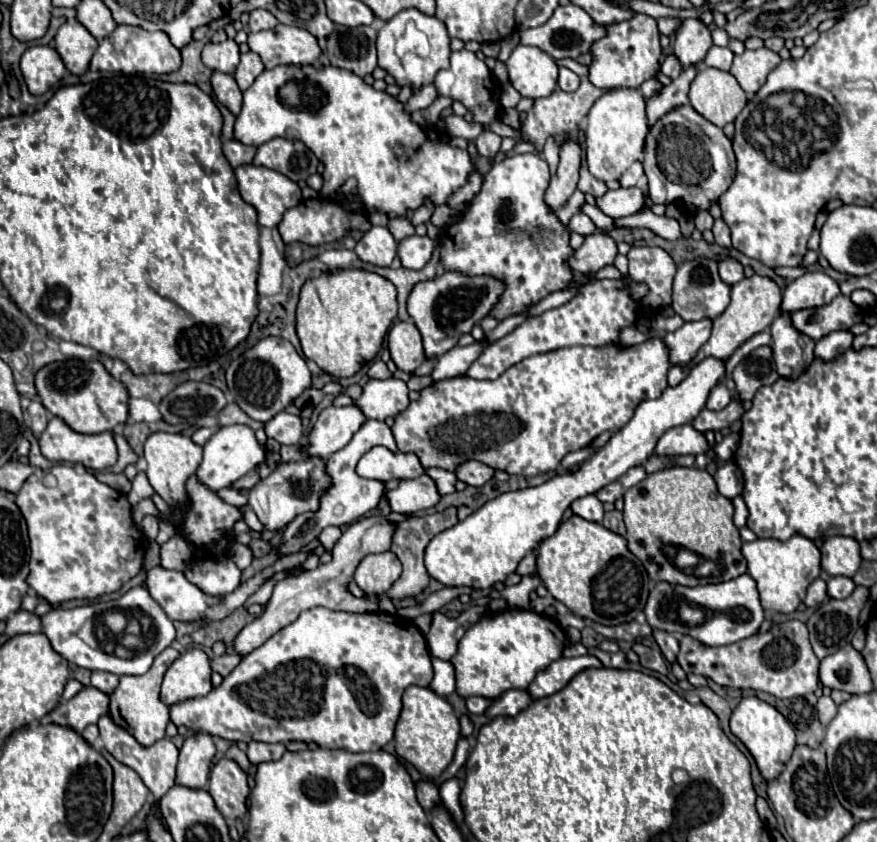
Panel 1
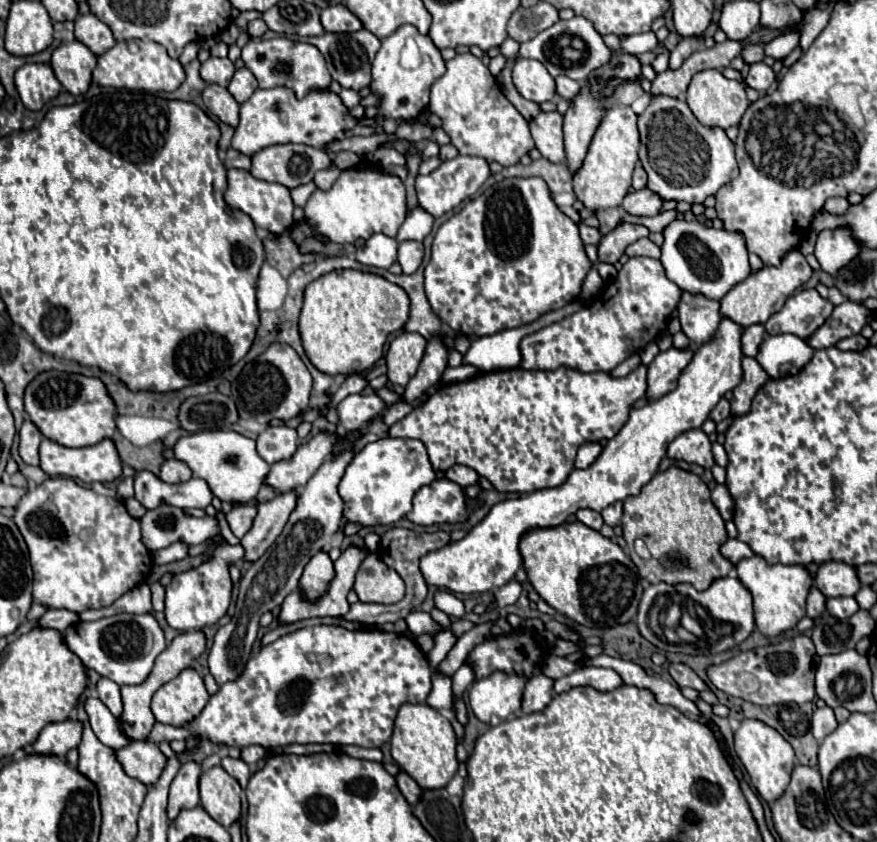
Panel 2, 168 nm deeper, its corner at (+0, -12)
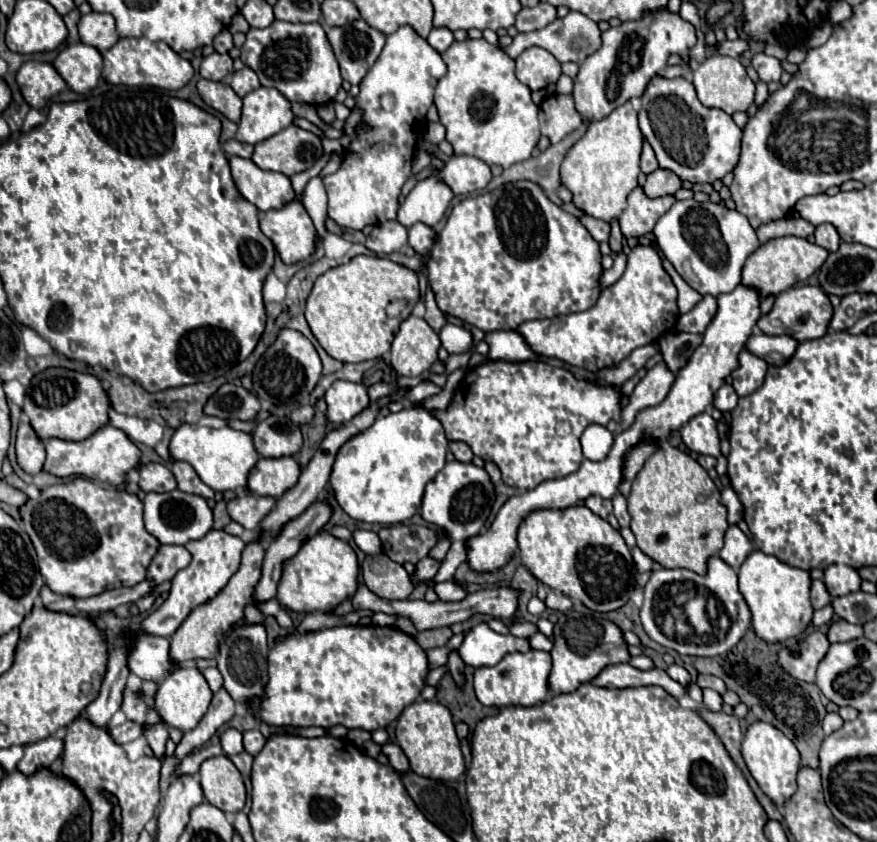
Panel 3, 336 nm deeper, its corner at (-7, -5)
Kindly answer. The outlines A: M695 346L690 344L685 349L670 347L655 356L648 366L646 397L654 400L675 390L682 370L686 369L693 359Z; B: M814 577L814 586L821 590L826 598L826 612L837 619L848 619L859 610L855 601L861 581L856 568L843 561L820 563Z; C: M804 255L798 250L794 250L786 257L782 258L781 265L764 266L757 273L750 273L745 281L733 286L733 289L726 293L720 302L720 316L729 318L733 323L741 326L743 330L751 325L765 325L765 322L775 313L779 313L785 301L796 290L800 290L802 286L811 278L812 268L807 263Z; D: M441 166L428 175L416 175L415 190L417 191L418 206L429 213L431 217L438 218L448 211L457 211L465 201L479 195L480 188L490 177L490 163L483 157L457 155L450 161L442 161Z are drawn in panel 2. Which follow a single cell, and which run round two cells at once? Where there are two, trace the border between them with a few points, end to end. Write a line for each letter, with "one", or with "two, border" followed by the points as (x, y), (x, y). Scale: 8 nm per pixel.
A: one
B: two, border (853, 596), (841, 595), (826, 598)
C: one
D: one

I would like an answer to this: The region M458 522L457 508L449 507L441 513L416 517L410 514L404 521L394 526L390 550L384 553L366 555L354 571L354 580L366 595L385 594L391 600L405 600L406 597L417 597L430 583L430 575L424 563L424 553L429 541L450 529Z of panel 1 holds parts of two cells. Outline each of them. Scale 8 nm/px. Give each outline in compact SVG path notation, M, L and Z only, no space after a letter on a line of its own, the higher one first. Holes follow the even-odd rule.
M449 507L441 513L433 513L433 515L425 515L424 517L416 517L410 514L404 521L394 526L393 537L390 545L390 551L401 561L402 572L401 577L390 585L390 589L385 591L385 597L391 600L405 600L406 597L417 597L419 593L423 593L430 583L430 575L424 563L424 553L429 541L445 531L450 529L458 522L457 508Z
M392 551L366 555L354 571L354 580L366 595L384 594L399 577L402 566Z

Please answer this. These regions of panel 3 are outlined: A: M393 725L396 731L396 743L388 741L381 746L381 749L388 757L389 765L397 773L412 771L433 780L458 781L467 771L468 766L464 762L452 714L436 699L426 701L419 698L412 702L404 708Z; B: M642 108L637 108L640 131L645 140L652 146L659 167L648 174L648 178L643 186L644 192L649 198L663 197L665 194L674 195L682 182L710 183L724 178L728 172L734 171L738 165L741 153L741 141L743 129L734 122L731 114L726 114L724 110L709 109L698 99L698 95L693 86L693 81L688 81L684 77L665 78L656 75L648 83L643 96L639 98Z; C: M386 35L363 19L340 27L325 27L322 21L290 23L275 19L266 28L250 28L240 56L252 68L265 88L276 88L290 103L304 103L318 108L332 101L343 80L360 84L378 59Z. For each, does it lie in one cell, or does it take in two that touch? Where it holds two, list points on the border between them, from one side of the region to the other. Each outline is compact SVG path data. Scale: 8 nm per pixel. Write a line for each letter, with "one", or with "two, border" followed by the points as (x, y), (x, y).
A: two, border (396, 742), (403, 751), (410, 770)
B: two, border (658, 167), (669, 169), (683, 180)
C: two, border (325, 27), (326, 37), (335, 55), (335, 60), (343, 79)

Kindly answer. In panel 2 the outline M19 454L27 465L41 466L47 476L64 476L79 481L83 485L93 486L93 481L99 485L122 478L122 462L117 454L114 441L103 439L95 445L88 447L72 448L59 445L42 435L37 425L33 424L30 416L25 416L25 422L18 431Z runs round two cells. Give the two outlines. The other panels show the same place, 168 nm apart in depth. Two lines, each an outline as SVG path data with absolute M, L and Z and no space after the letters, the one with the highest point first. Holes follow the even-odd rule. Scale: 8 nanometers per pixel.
M25 416L25 422L18 431L19 454L27 465L40 466L39 446L44 439L41 430L33 424L30 416Z
M44 437L39 446L39 456L41 469L47 476L64 476L89 486L94 485L91 484L93 481L99 481L99 485L102 486L105 482L122 478L122 462L112 439L103 439L88 447L72 448Z

